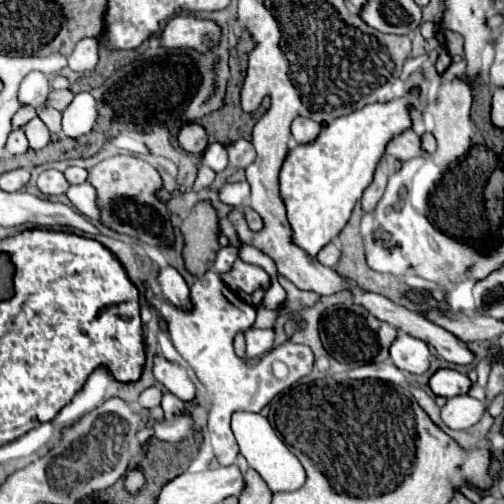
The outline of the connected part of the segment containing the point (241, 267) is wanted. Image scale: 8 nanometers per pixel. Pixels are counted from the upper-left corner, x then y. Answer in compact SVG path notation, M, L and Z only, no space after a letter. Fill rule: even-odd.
M239 258L231 266L231 270L221 272L221 278L231 290L243 290L247 294L253 294L257 288L267 288L269 286L269 276L263 268L245 264Z

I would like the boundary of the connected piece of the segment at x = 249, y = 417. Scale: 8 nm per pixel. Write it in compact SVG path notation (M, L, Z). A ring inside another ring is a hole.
M235 412L231 416L231 430L235 434L235 440L239 444L239 452L245 456L249 468L253 468L267 484L267 488L275 492L291 492L299 490L305 482L305 470L301 462L295 458L295 454L289 452L289 448L279 440L277 432L271 428L269 420L261 414L251 412Z

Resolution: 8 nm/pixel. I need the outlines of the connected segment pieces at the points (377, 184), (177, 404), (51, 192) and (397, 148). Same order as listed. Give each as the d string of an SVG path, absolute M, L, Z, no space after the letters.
M385 156L379 160L379 166L375 170L375 178L371 182L371 186L363 192L363 198L361 198L361 204L363 204L363 210L373 210L375 204L379 202L383 190L385 190L385 184L387 184L387 176L389 176L389 170L387 170L387 160Z
M165 394L161 400L161 406L165 410L165 418L177 418L183 412L183 402L173 394Z
M47 170L47 172L39 174L37 188L43 194L47 194L47 196L59 196L59 194L65 194L69 190L69 182L63 176L63 172L59 172L59 170Z
M403 130L403 134L397 134L395 138L391 138L391 142L387 144L387 154L401 162L415 156L425 156L419 146L419 136L413 130Z

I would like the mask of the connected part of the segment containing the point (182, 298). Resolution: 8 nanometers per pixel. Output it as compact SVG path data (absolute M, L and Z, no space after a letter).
M161 266L157 272L157 282L167 300L171 300L179 308L189 308L189 288L173 266Z

